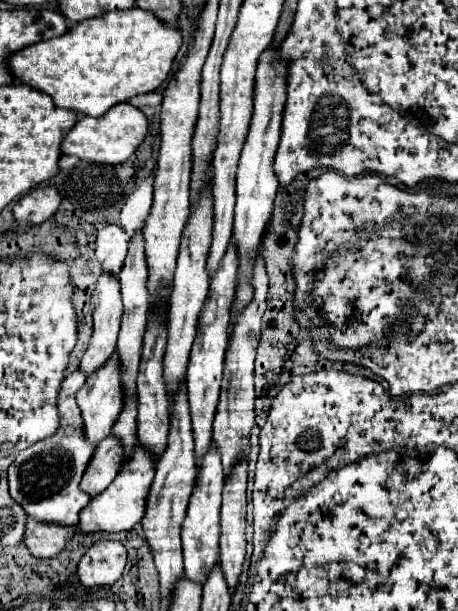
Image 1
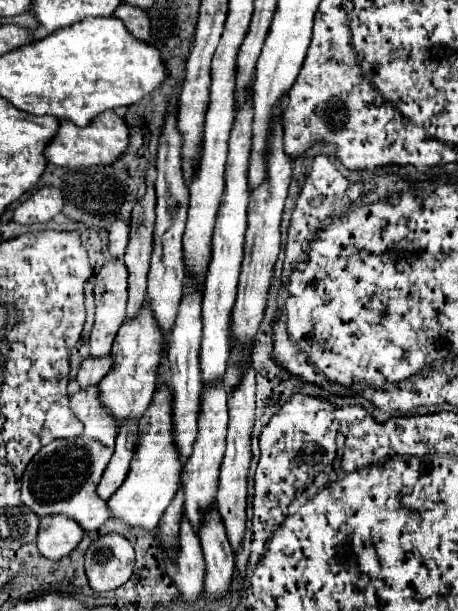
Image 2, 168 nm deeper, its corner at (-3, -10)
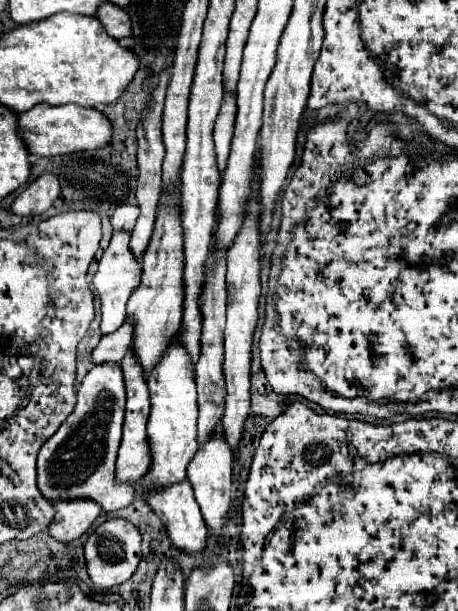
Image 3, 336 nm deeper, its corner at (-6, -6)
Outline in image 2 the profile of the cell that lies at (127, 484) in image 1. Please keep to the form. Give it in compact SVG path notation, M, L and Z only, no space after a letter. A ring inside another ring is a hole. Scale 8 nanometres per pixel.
M162 384L162 388L156 388L154 400L150 402L150 408L146 408L146 416L140 420L140 432L138 432L138 444L136 452L130 464L130 472L126 476L126 482L112 494L108 500L108 508L112 518L124 520L132 526L142 526L146 530L158 528L158 522L176 496L180 488L180 474L182 474L182 462L180 454L176 450L174 442L174 424L172 424L172 392L168 384Z

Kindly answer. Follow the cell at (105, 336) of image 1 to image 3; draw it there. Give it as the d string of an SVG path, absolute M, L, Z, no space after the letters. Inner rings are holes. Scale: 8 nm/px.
M113 232L111 244L103 252L97 274L93 276L93 286L101 300L101 334L111 334L125 322L125 304L133 294L133 290L139 286L139 280L141 280L141 264L133 260L133 254L129 252L129 234Z

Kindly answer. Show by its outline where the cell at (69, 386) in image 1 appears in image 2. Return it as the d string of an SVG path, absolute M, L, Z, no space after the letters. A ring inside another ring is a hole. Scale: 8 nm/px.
M102 356L102 358L86 358L78 370L78 384L80 388L88 388L92 384L98 384L98 380L102 380L102 376L106 376L106 372L110 370L110 356Z

